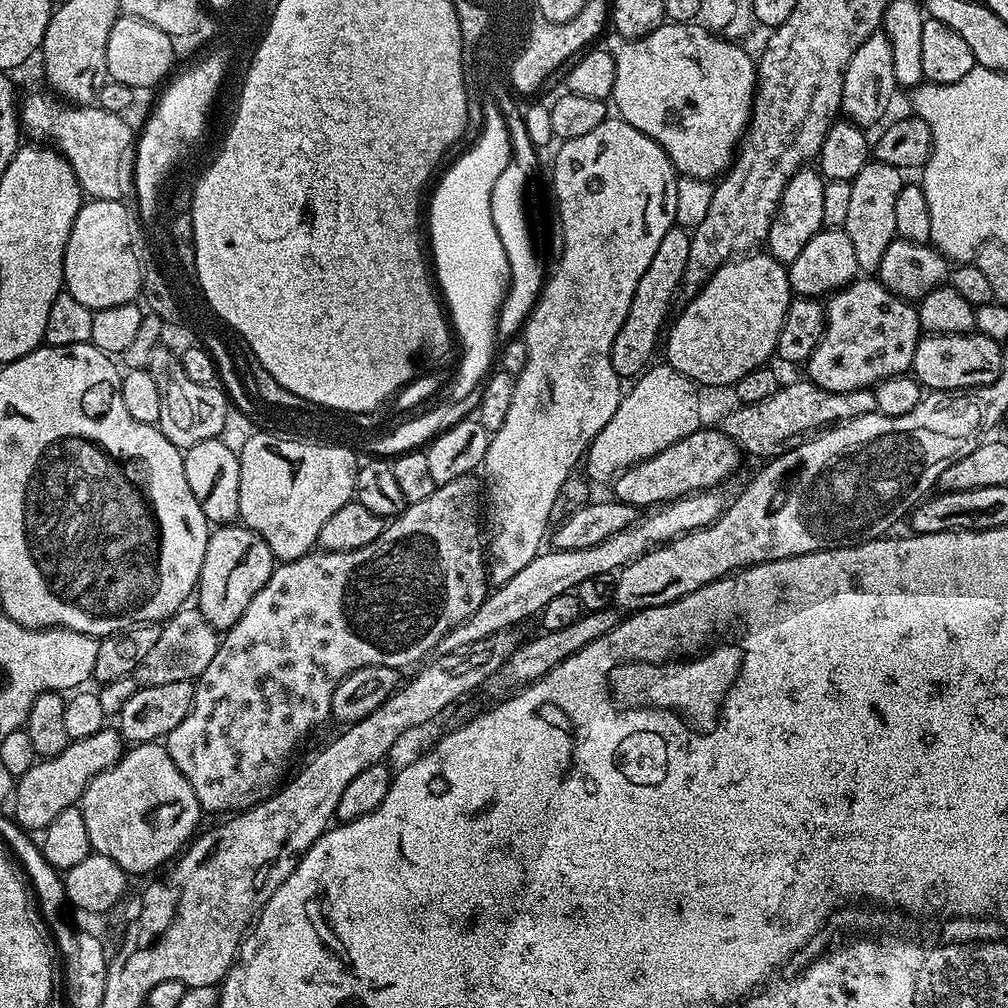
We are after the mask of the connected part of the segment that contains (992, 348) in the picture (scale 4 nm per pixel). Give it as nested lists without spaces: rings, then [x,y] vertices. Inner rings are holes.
[[[979,334],[921,335],[912,359],[911,375],[925,389],[953,392],[959,388],[977,388],[992,384],[1002,370],[1002,348],[999,343]]]

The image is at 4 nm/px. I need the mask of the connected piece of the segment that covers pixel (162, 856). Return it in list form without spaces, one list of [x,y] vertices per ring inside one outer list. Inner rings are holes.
[[[160,742],[129,747],[117,764],[88,783],[78,806],[86,818],[93,853],[118,862],[133,877],[175,861],[201,827],[198,798]]]

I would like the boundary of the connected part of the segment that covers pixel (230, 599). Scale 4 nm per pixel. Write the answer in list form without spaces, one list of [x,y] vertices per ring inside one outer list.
[[[243,523],[213,527],[208,534],[206,558],[202,558],[200,583],[194,593],[195,603],[206,622],[217,630],[232,628],[234,622],[242,618],[246,606],[250,606],[250,598],[266,586],[277,563],[270,546],[266,546],[264,539],[254,530],[245,528]]]

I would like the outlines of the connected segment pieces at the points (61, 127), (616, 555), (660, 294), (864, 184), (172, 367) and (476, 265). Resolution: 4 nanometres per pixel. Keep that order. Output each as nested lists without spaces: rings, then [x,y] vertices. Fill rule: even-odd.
[[[43,91],[32,92],[25,100],[23,97],[18,108],[23,131],[32,135],[29,137],[47,142],[66,157],[85,197],[127,201],[134,192],[137,137],[134,132],[132,136],[132,128],[124,121],[125,117],[99,106],[69,106],[51,91]]]
[[[709,490],[706,492],[693,492],[689,495],[679,497],[671,502],[665,502],[655,510],[641,515],[635,524],[626,530],[598,542],[598,546],[589,548],[575,548],[569,552],[559,550],[544,550],[540,555],[534,557],[514,578],[510,578],[505,584],[493,587],[488,597],[474,610],[474,614],[468,620],[441,638],[438,645],[441,653],[457,652],[460,648],[470,646],[487,636],[493,636],[496,632],[508,632],[515,624],[523,620],[535,617],[550,602],[550,598],[558,598],[558,594],[566,594],[575,590],[586,578],[595,576],[607,577],[608,572],[615,573],[630,564],[653,548],[675,540],[686,532],[694,532],[698,528],[707,528],[721,514],[724,513],[726,499],[720,490]]]
[[[673,226],[662,238],[658,251],[646,266],[642,278],[638,278],[638,286],[634,290],[634,298],[630,302],[630,310],[614,338],[612,347],[612,365],[621,378],[639,377],[653,363],[652,355],[656,352],[656,343],[661,343],[662,329],[669,319],[668,307],[676,296],[676,291],[681,291],[686,270],[686,258],[690,258],[690,242],[692,241],[689,229]],[[664,319],[665,324],[664,324]],[[660,327],[661,332],[660,332]]]
[[[872,158],[850,181],[850,207],[846,213],[843,230],[854,246],[854,258],[858,258],[861,273],[875,273],[882,262],[882,254],[886,254],[886,246],[890,246],[890,242],[897,239],[894,198],[898,198],[906,183],[905,177],[900,176],[903,176],[901,169]]]
[[[155,347],[146,361],[148,373],[150,378],[154,378],[162,401],[162,414],[158,425],[160,432],[181,450],[194,446],[198,442],[223,437],[224,427],[228,424],[228,410],[230,411],[230,400],[224,388],[193,382],[186,375],[180,356],[164,347]]]
[[[493,102],[486,104],[480,137],[448,169],[443,169],[444,177],[432,196],[432,209],[426,212],[426,228],[432,231],[430,256],[434,261],[434,276],[449,313],[464,312],[464,308],[472,312],[472,300],[476,300],[476,308],[488,308],[488,313],[497,314],[510,283],[510,266],[506,250],[502,250],[502,238],[498,238],[494,226],[490,194],[494,182],[498,182],[498,174],[510,162],[512,143],[498,106]]]

